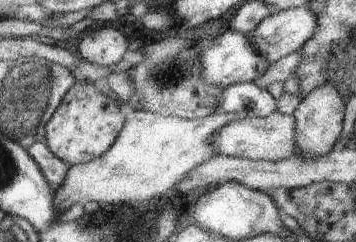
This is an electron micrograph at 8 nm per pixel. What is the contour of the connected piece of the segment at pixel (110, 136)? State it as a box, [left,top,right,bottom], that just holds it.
[45,80,123,166]

